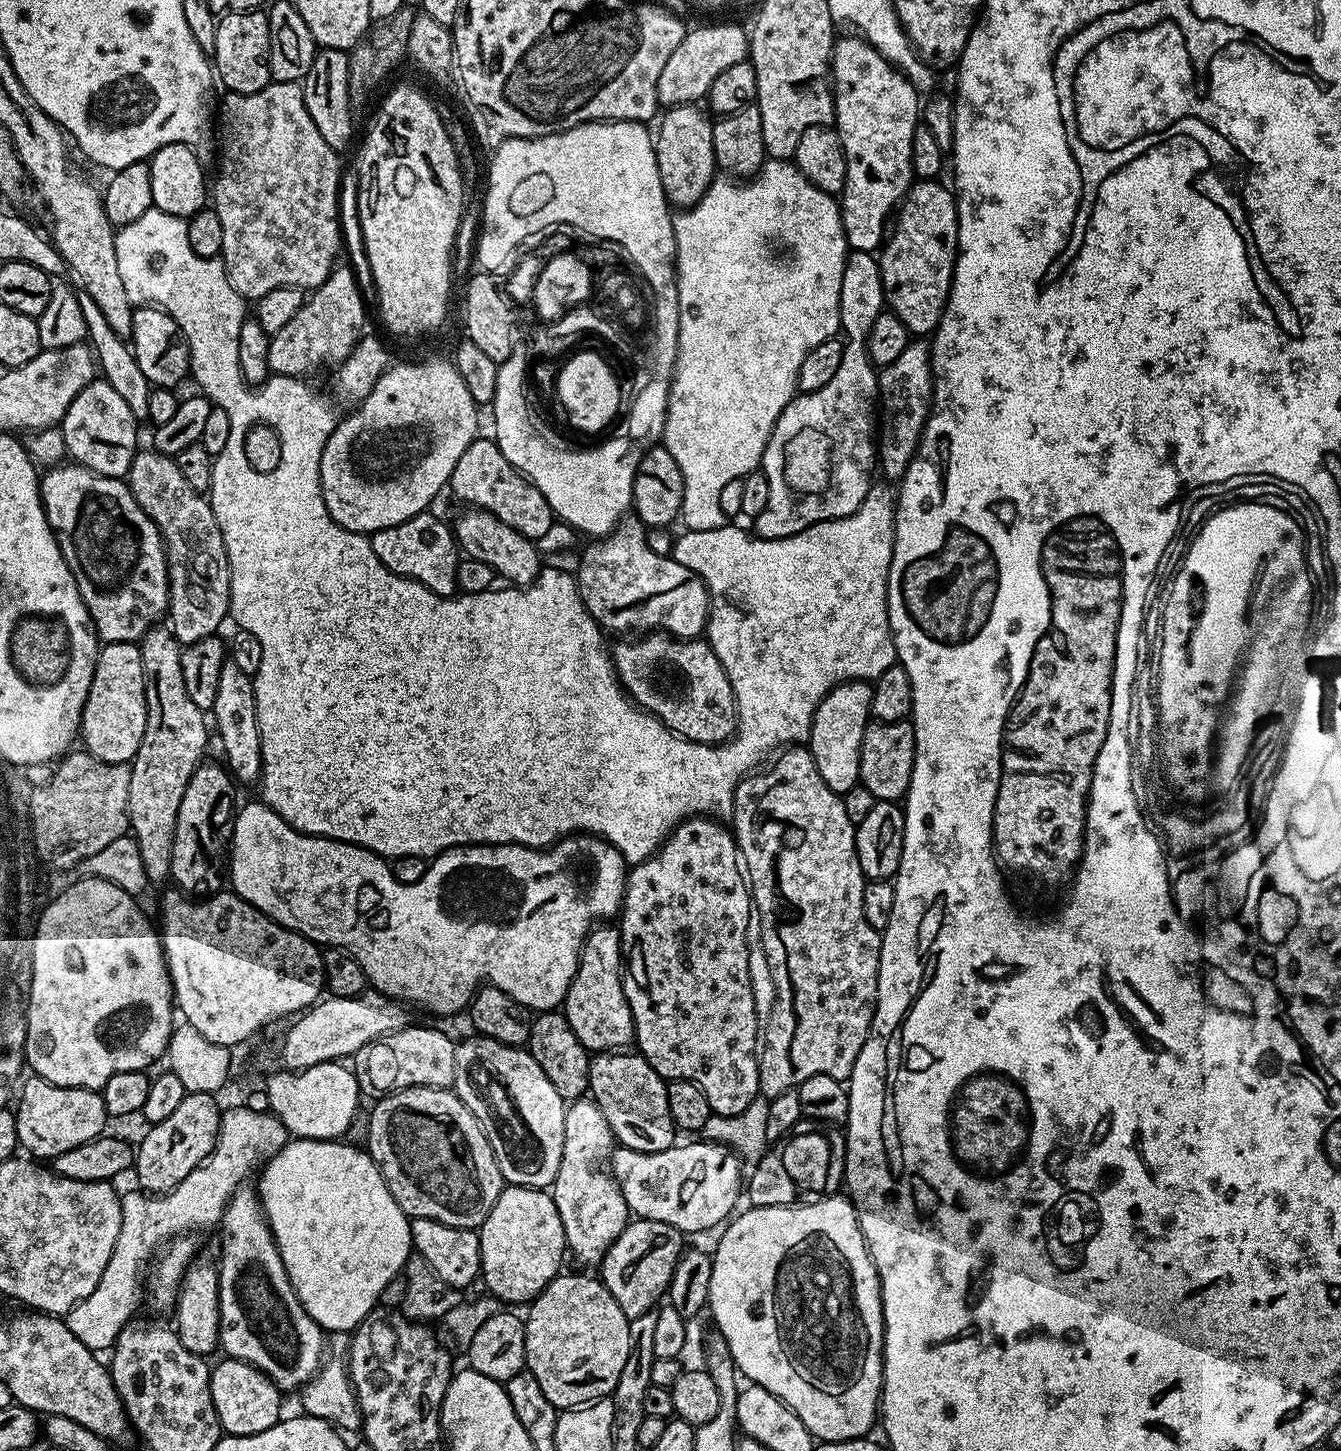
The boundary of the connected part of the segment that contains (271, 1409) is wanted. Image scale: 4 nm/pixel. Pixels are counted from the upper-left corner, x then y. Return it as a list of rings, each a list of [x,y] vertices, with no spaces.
[[[220,1358],[217,1364],[213,1363],[210,1368],[210,1394],[220,1427],[227,1435],[262,1434],[262,1430],[270,1430],[270,1426],[282,1418],[280,1389],[265,1372],[244,1360]]]

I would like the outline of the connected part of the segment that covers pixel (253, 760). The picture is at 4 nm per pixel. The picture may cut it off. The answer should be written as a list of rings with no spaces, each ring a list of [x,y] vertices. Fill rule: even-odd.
[[[231,658],[225,660],[222,666],[222,675],[218,678],[218,694],[214,698],[210,716],[214,721],[215,735],[217,732],[221,742],[224,743],[224,757],[222,758],[228,771],[241,785],[242,783],[255,785],[259,781],[261,772],[264,771],[256,686],[253,677],[248,676],[246,670],[241,670]],[[214,719],[216,719],[216,724]]]

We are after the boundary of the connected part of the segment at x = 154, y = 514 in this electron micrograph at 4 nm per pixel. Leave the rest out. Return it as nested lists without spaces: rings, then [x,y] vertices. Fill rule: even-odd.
[[[155,450],[137,451],[126,483],[138,506],[158,526],[168,549],[166,620],[172,633],[181,645],[217,635],[221,631],[220,623],[230,616],[230,566],[209,497],[186,482],[173,457]]]

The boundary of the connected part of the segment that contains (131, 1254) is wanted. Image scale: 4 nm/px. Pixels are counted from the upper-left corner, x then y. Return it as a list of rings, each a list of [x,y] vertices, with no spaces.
[[[245,1106],[232,1108],[229,1112],[227,1109],[220,1117],[220,1133],[212,1153],[194,1170],[190,1170],[190,1174],[186,1174],[186,1178],[182,1178],[182,1182],[178,1182],[178,1186],[174,1186],[171,1192],[145,1194],[140,1190],[128,1193],[125,1191],[120,1197],[122,1230],[118,1230],[118,1242],[114,1242],[114,1254],[110,1254],[110,1262],[106,1262],[106,1270],[102,1270],[102,1278],[98,1278],[98,1286],[94,1286],[90,1298],[82,1298],[82,1302],[75,1304],[66,1313],[70,1334],[74,1334],[74,1338],[78,1338],[82,1346],[86,1346],[91,1352],[97,1354],[104,1354],[115,1348],[118,1334],[122,1334],[124,1327],[135,1317],[132,1315],[140,1304],[140,1296],[142,1300],[142,1289],[146,1284],[146,1269],[153,1257],[157,1255],[158,1249],[167,1244],[173,1236],[182,1236],[196,1230],[192,1228],[208,1228],[211,1224],[212,1227],[219,1225],[230,1198],[237,1188],[247,1181],[244,1179],[252,1171],[255,1173],[263,1162],[277,1156],[289,1139],[290,1133],[283,1122],[268,1112],[251,1112]]]

